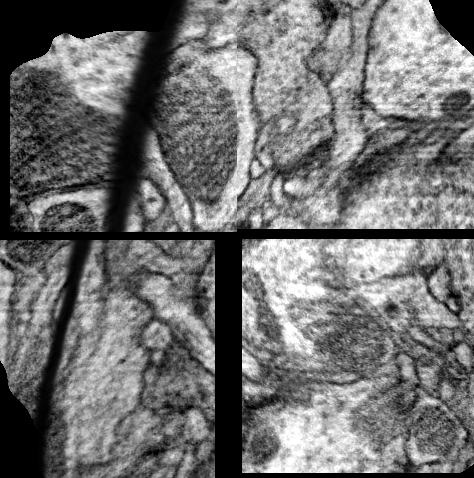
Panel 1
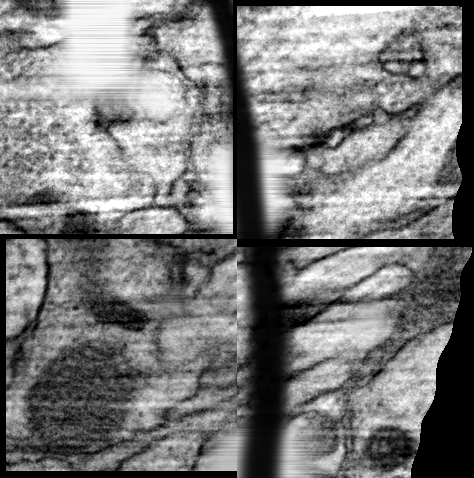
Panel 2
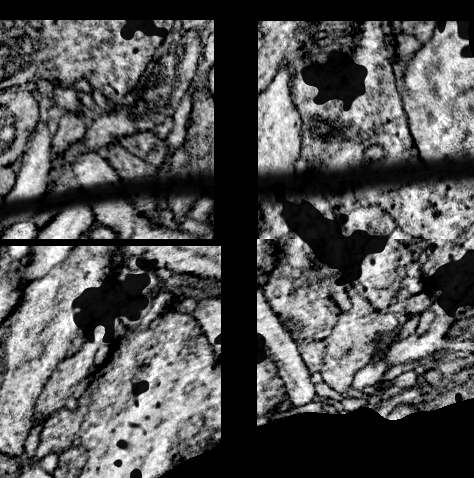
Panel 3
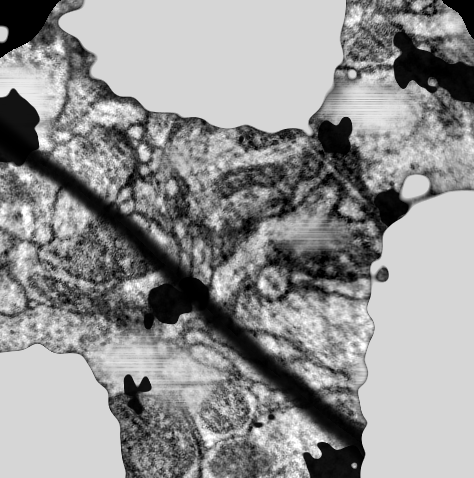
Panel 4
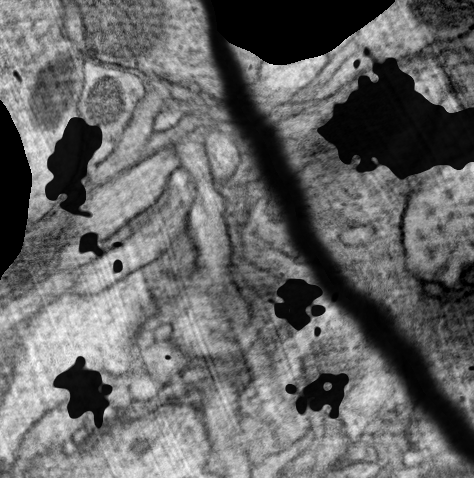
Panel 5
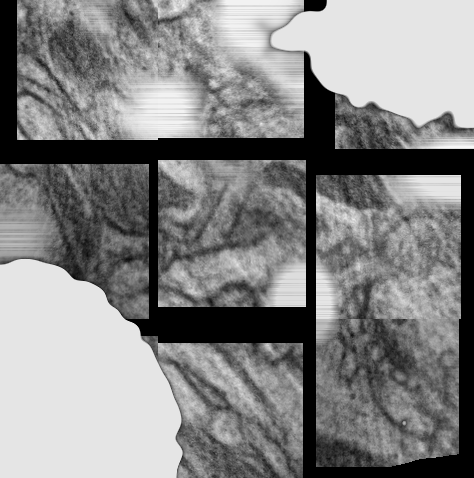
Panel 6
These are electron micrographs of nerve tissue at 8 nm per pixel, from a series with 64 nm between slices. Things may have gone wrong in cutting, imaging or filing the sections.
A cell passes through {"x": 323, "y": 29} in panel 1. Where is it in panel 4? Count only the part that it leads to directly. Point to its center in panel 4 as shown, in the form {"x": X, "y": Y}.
{"x": 16, "y": 175}

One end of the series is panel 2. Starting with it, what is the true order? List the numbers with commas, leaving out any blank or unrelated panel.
2, 3, 5, 6, 4, 1

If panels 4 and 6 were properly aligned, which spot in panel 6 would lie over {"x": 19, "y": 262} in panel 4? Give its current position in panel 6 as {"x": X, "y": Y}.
{"x": 57, "y": 106}

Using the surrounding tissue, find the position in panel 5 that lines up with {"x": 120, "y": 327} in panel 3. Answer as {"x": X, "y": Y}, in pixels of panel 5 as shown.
{"x": 129, "y": 395}

